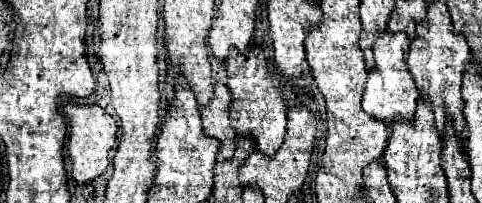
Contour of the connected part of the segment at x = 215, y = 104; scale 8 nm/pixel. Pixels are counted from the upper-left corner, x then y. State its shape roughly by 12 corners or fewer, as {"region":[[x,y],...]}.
{"region":[[214,85],[214,97],[200,107],[204,133],[224,141],[234,139],[230,125],[230,93]]}

